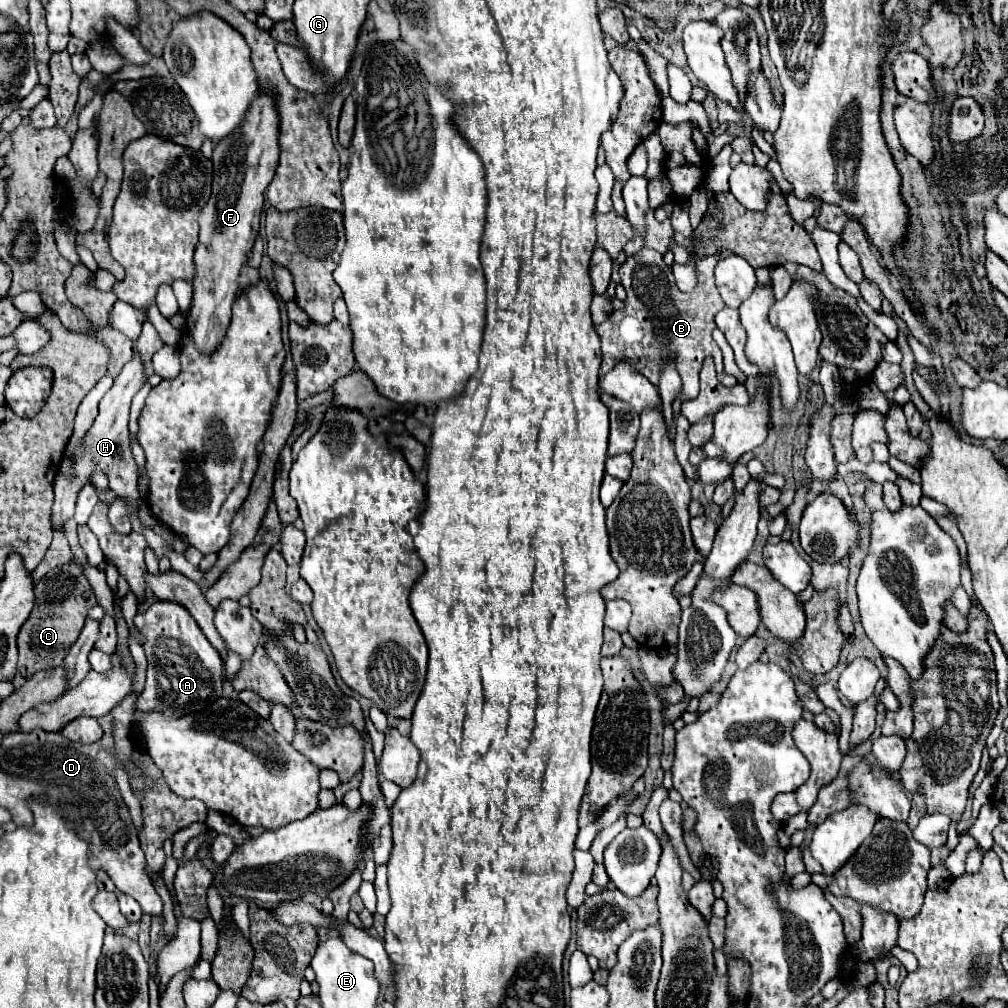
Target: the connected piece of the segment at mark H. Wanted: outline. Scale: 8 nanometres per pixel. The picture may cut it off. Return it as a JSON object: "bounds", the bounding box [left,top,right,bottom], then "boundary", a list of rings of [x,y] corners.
{"bounds":[52,354,156,526],"boundary":[[[140,354],[134,356],[134,360],[130,360],[120,376],[114,380],[114,386],[104,394],[104,398],[100,400],[100,414],[96,416],[94,424],[90,426],[90,430],[84,436],[84,452],[74,458],[72,464],[72,478],[66,478],[64,474],[56,476],[54,482],[54,508],[52,508],[52,518],[54,520],[68,520],[74,514],[74,506],[76,506],[76,498],[78,498],[78,490],[90,482],[92,474],[96,470],[104,472],[108,476],[108,486],[114,494],[118,496],[130,496],[138,502],[138,518],[140,522],[148,524],[148,526],[156,526],[156,520],[152,518],[148,506],[142,506],[140,496],[138,496],[138,466],[134,462],[132,450],[130,450],[130,434],[128,434],[128,410],[130,410],[130,400],[132,396],[142,388],[142,380],[144,380],[144,364],[140,360]]]}

